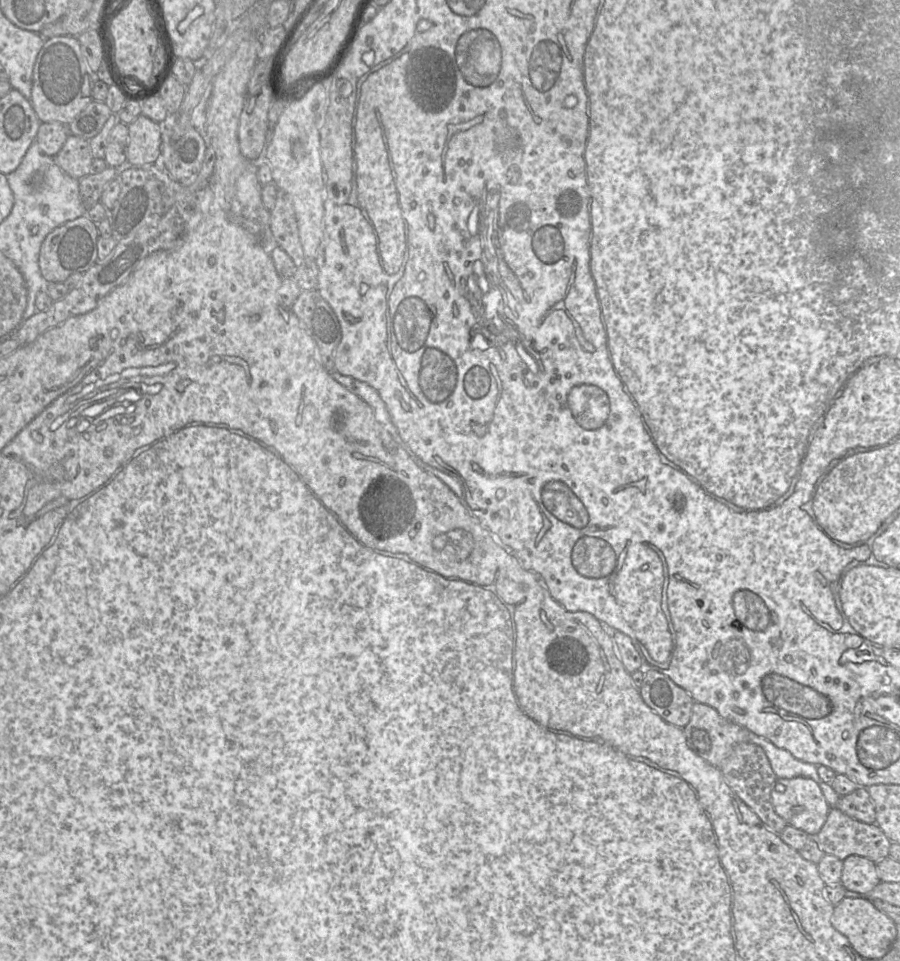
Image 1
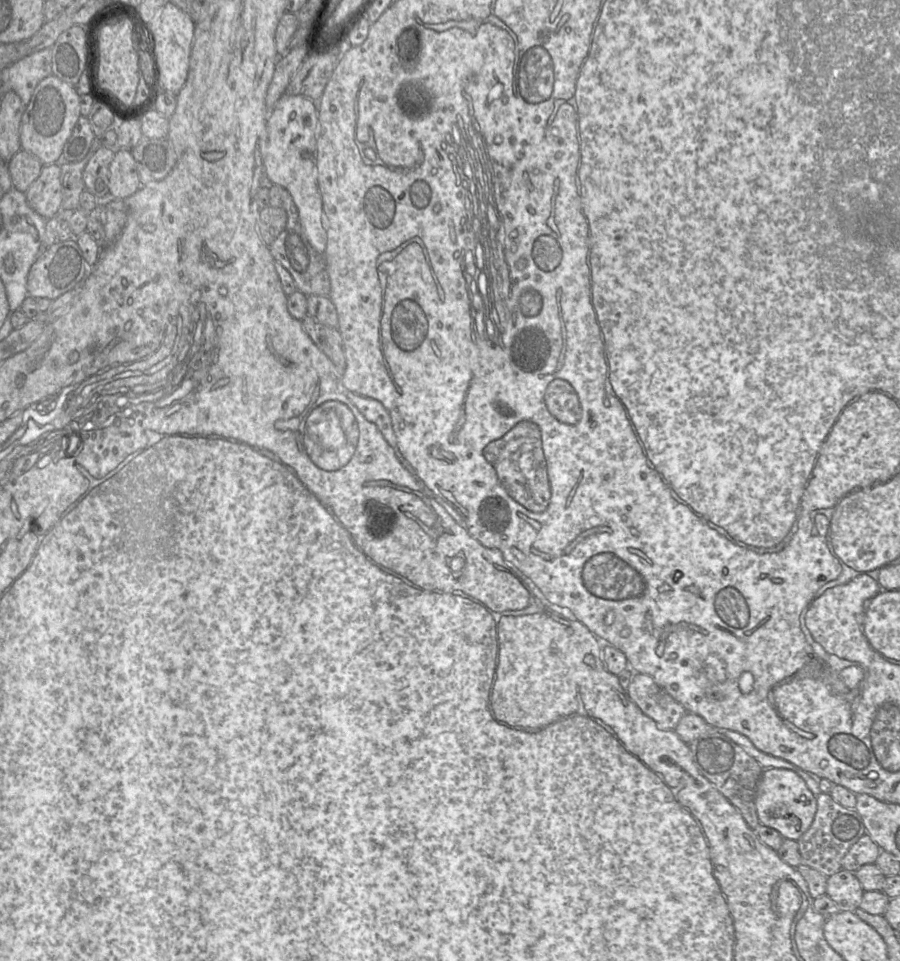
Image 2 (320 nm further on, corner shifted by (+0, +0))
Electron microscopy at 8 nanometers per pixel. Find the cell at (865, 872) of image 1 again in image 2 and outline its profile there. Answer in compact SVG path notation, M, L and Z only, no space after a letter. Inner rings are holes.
M841 869L828 877L826 895L837 905L839 911L855 911L860 908L864 889L854 872Z

